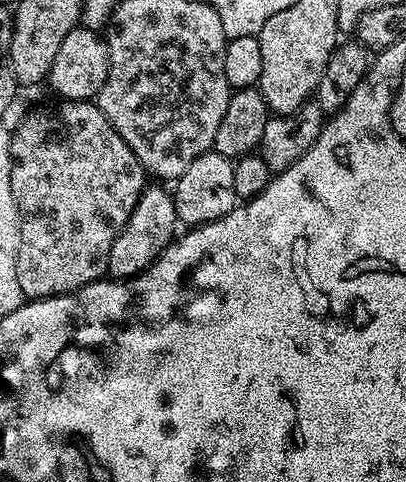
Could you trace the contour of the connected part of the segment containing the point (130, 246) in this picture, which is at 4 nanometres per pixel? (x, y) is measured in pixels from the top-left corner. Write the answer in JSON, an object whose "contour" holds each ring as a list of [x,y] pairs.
{"contour":[[[147,185],[140,193],[140,201],[136,201],[136,209],[132,209],[132,217],[120,229],[116,241],[112,241],[112,249],[108,253],[108,265],[106,270],[109,278],[131,279],[133,275],[139,275],[142,271],[156,262],[160,253],[169,243],[173,243],[176,238],[176,230],[179,226],[178,214],[174,208],[174,196],[165,186]]]}

